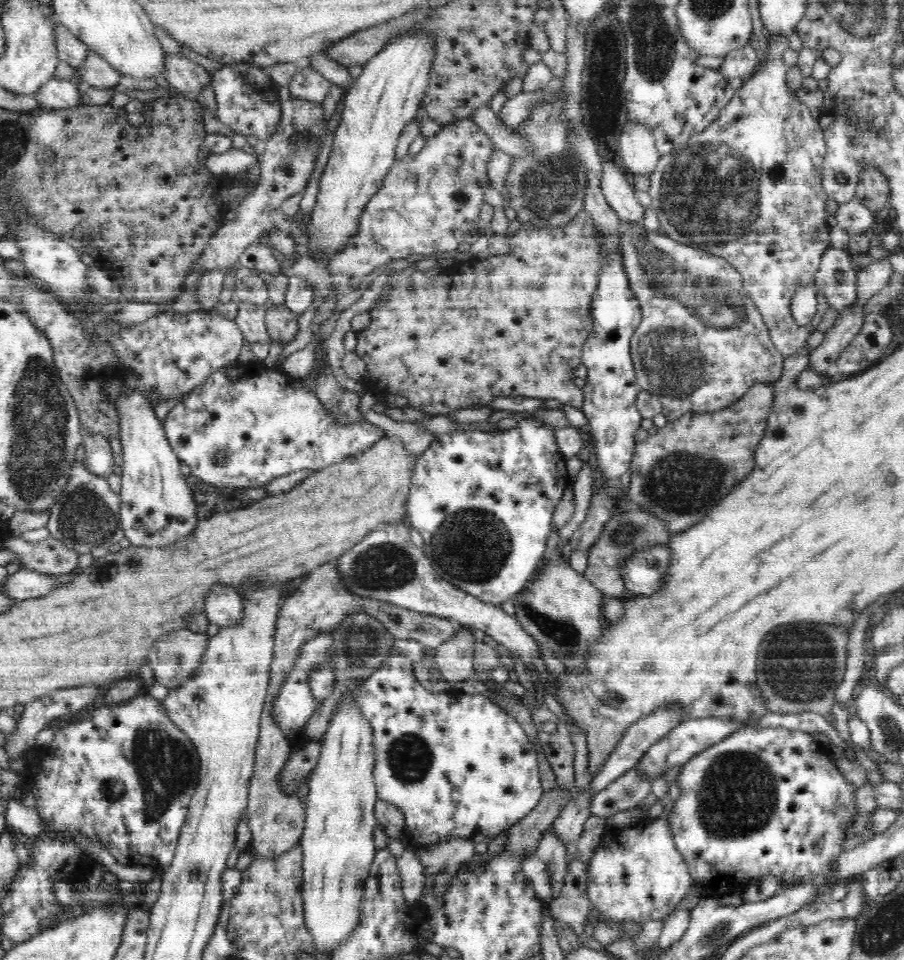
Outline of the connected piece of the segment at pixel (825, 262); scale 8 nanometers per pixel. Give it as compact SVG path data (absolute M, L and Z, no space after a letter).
M831 246L822 255L814 285L818 292L824 293L829 306L840 314L845 307L855 303L856 272L846 251Z

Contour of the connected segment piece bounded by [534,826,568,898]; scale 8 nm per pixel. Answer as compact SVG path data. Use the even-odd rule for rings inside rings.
M551 826L542 834L542 840L538 842L534 856L546 864L546 870L551 878L553 898L560 896L567 873L568 859L564 844L558 840Z

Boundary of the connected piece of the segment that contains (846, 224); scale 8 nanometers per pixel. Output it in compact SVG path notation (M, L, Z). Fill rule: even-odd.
M854 198L849 203L840 204L834 217L838 221L837 226L846 234L854 236L864 234L868 228L872 228L876 214L868 210L860 200Z

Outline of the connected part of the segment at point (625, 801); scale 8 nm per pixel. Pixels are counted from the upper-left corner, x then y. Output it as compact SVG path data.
M636 765L606 788L593 792L589 802L590 814L606 818L622 810L630 810L639 806L651 790L651 781L637 772Z

